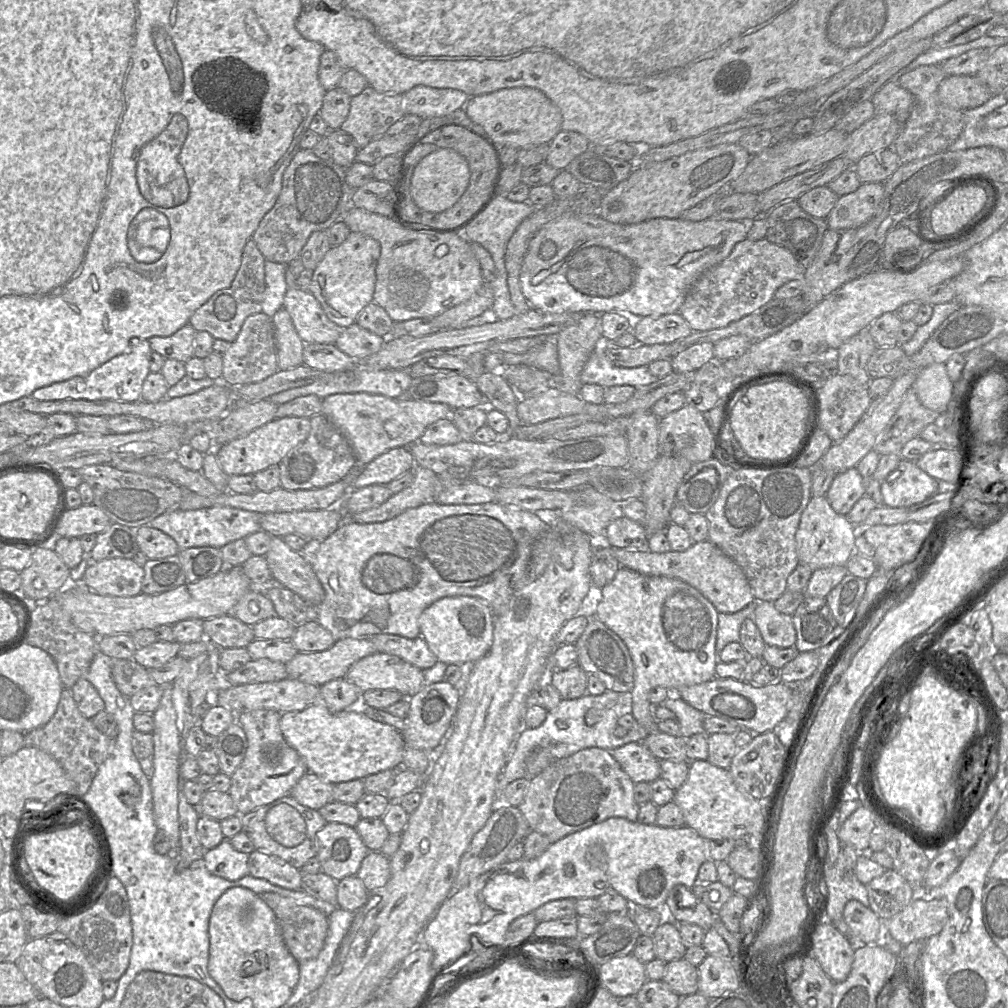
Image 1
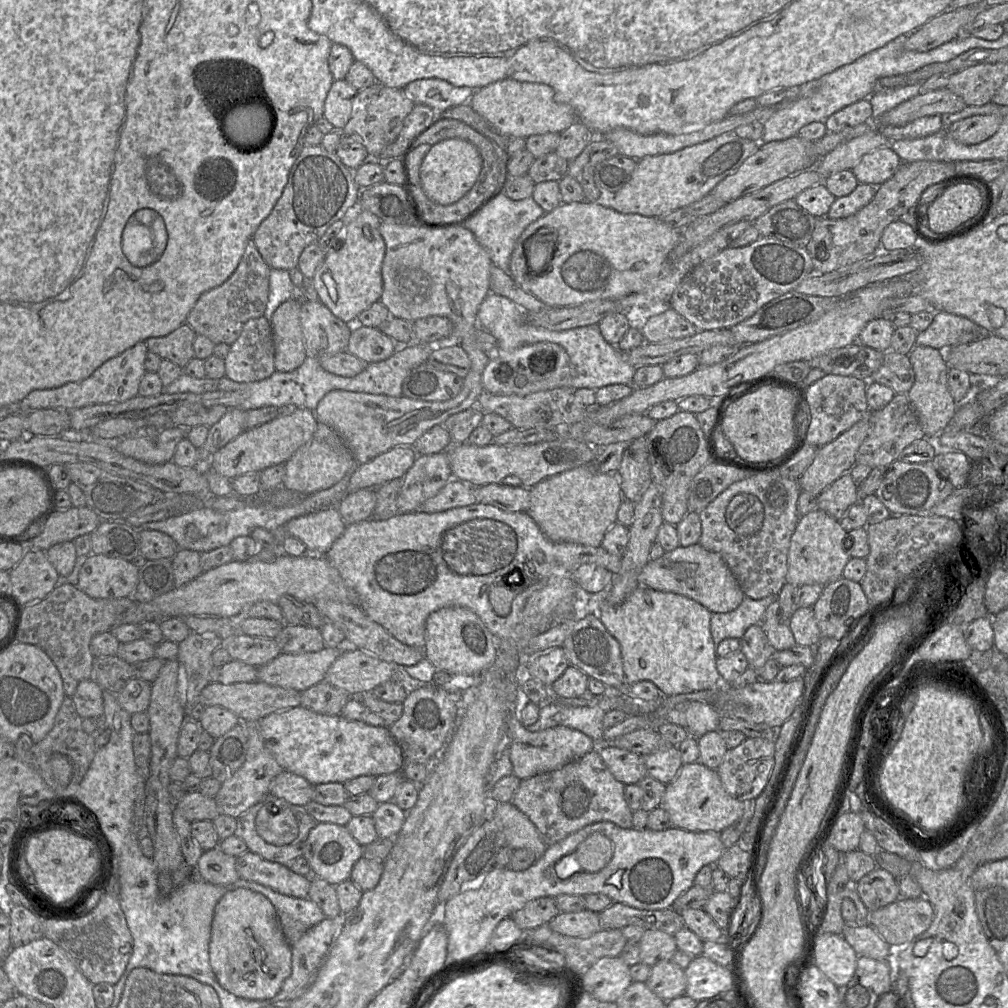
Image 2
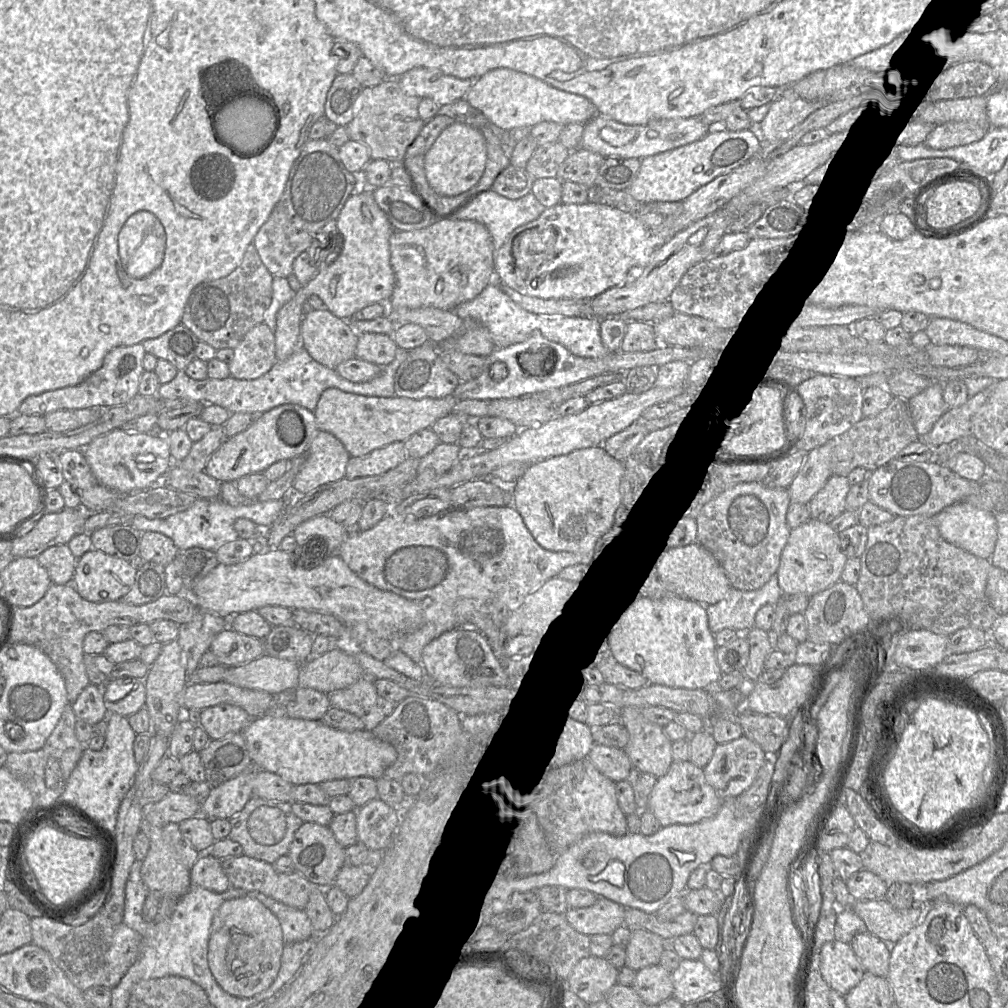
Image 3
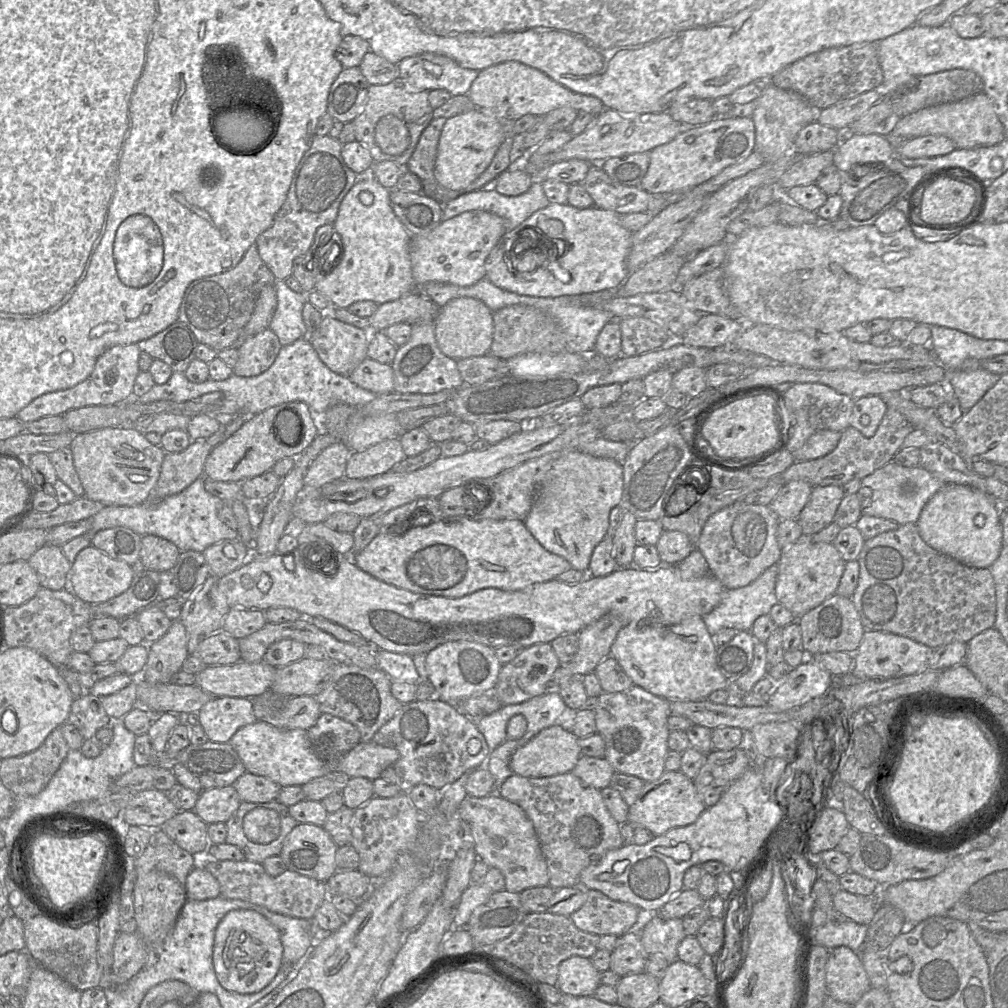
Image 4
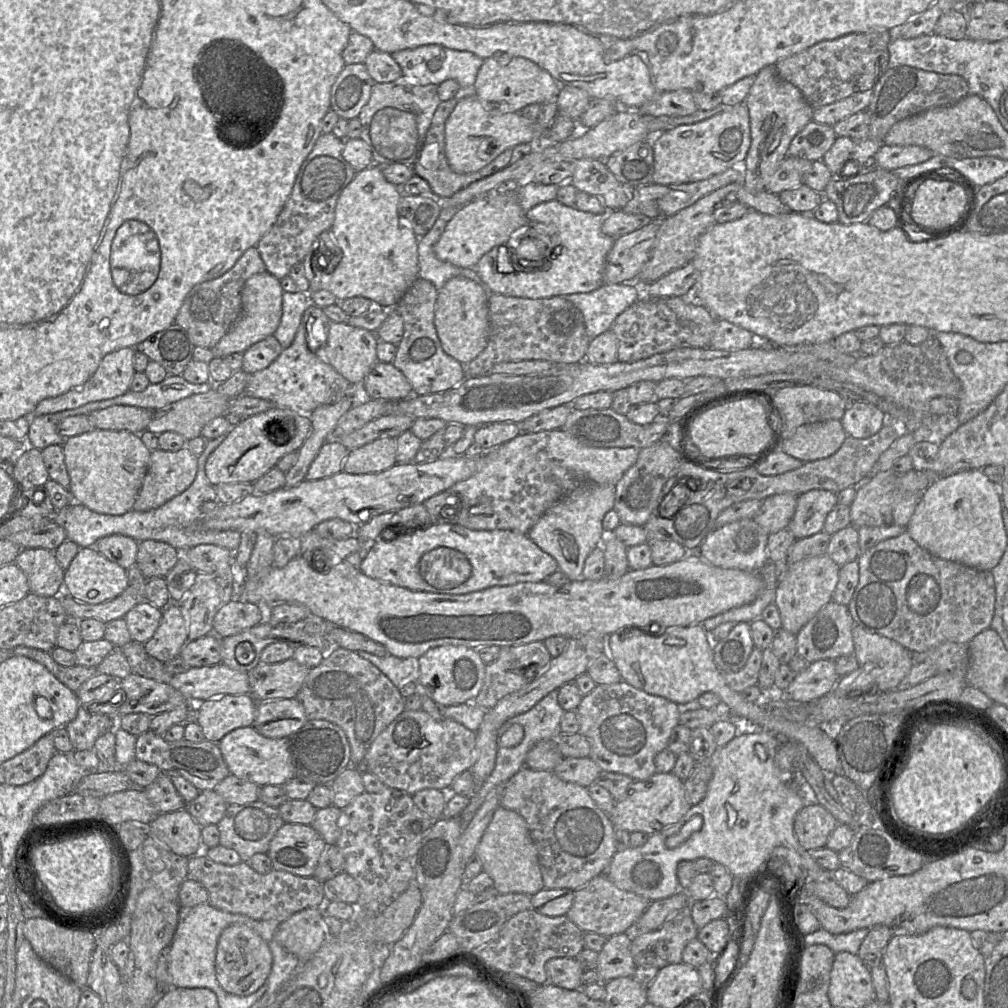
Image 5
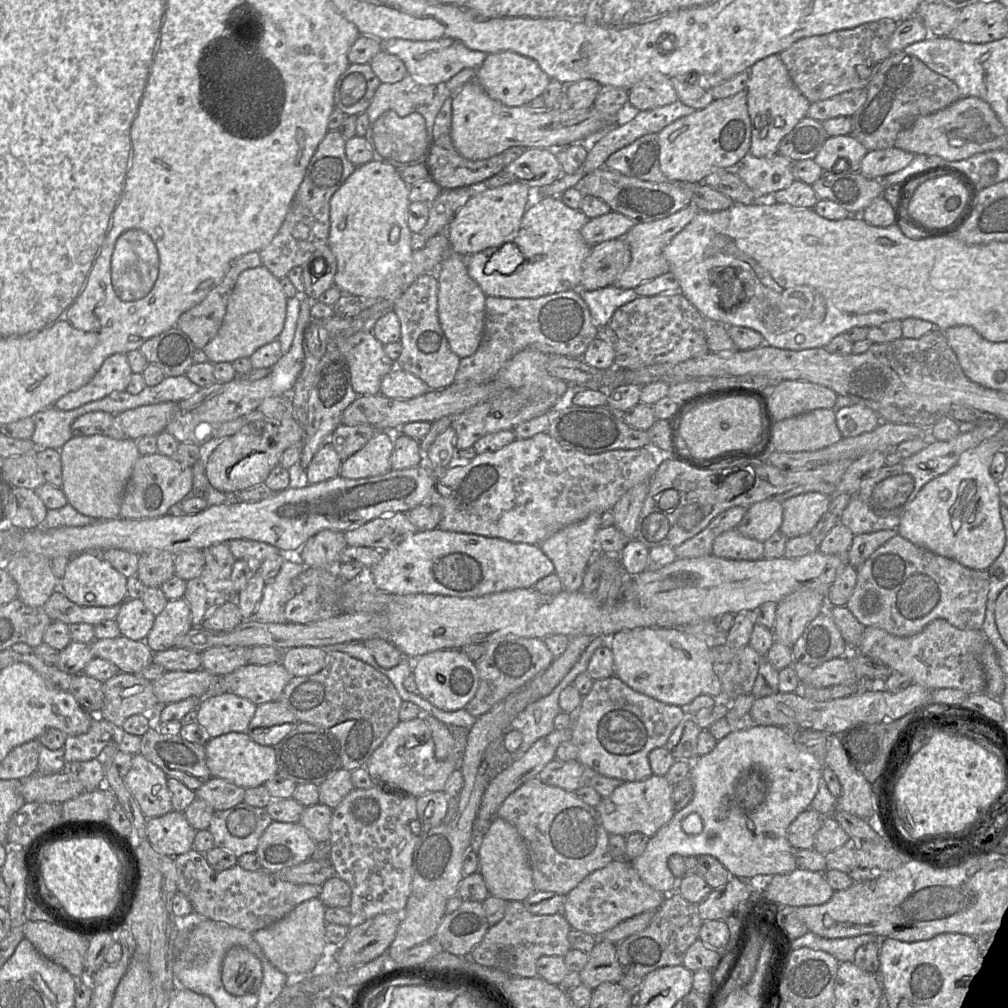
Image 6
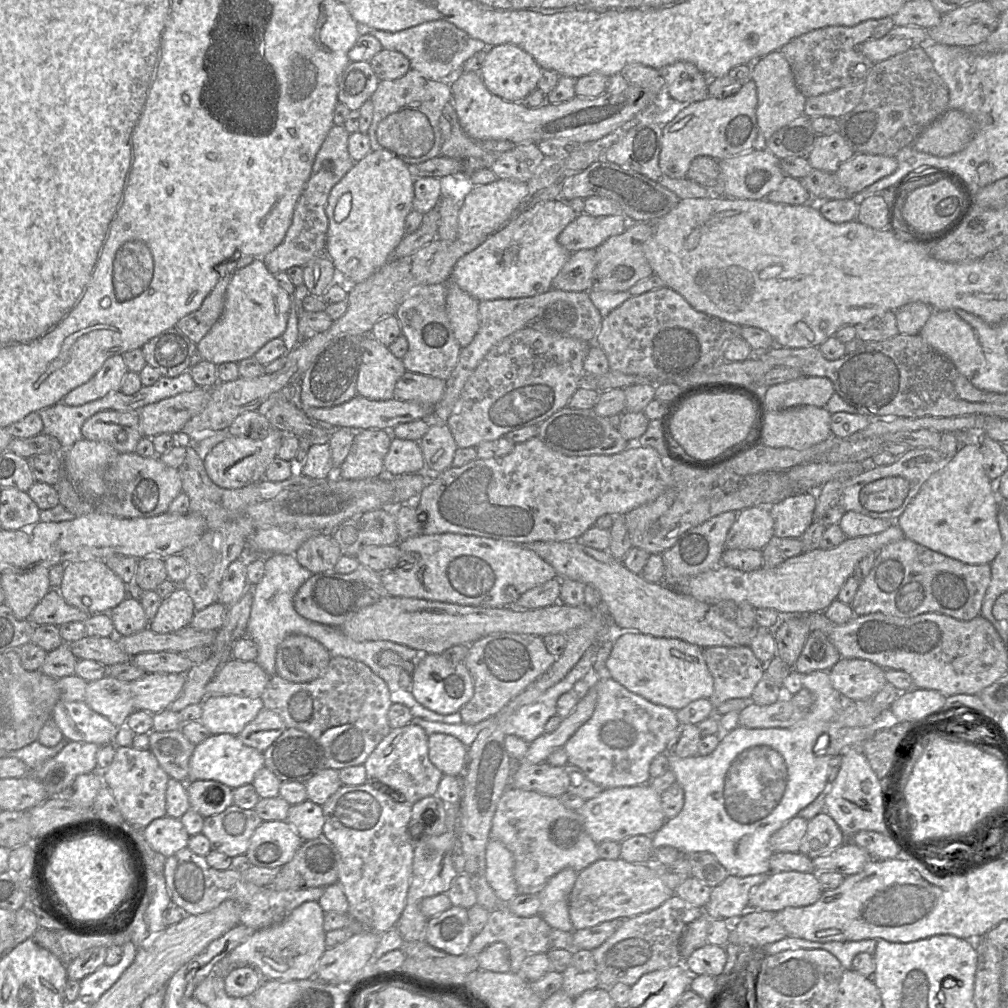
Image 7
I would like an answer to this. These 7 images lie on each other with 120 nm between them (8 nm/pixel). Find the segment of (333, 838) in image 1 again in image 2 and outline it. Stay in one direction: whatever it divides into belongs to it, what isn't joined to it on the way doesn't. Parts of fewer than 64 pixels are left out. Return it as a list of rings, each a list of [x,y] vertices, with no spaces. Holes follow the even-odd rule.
[[[317,823],[308,834],[302,856],[309,862],[312,876],[336,886],[350,878],[354,864],[362,857],[362,846],[352,837],[345,826]]]

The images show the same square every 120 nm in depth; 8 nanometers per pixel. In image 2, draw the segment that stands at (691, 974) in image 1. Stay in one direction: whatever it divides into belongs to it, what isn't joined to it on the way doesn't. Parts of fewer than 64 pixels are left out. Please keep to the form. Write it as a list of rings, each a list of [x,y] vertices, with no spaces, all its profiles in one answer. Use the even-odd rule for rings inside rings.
[[[661,961],[651,967],[651,973],[645,982],[648,988],[664,1001],[685,995],[685,969],[673,961]]]

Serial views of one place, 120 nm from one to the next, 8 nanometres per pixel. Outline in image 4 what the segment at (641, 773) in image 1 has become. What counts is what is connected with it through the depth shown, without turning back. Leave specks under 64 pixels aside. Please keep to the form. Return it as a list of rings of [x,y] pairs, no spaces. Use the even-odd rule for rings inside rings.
[[[581,755],[571,772],[587,785],[601,790],[610,786],[615,770],[605,757]]]

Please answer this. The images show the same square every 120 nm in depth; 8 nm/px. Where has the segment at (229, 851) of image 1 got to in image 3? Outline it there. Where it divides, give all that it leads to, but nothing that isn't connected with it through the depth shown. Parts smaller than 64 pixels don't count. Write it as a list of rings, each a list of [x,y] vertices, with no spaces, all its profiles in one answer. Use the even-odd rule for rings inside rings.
[[[210,854],[196,860],[190,870],[190,879],[191,886],[199,886],[217,893],[222,893],[230,887],[220,859]]]

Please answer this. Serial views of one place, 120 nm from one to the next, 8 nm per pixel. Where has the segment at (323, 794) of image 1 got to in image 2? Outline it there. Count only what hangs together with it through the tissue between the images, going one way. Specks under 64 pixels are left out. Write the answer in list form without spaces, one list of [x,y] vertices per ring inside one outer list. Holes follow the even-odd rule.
[[[282,771],[271,781],[268,793],[291,804],[305,806],[312,801],[313,785],[297,774]]]

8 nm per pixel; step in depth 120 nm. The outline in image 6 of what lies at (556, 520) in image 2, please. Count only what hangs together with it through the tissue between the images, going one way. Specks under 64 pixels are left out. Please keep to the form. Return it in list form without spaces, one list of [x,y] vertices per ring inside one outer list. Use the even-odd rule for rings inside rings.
[[[591,513],[584,520],[570,524],[537,545],[552,562],[562,589],[577,592],[582,589],[583,576],[588,564],[596,555],[595,535],[600,528],[602,513]]]

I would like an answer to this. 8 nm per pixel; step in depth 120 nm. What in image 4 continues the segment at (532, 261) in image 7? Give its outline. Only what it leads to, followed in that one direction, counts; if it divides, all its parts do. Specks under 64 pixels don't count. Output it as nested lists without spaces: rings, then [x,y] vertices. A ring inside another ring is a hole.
[[[550,203],[525,221],[525,228],[531,227],[539,233],[545,230],[549,240],[556,241],[557,253],[553,251],[550,259],[539,261],[537,269],[533,271],[517,272],[513,265],[518,262],[518,258],[512,253],[506,258],[504,242],[501,240],[485,261],[486,278],[494,285],[520,295],[560,297],[616,290],[629,276],[626,259],[631,249],[633,233],[621,225],[619,214],[595,205],[576,208],[567,203]],[[559,244],[563,244],[561,250]]]

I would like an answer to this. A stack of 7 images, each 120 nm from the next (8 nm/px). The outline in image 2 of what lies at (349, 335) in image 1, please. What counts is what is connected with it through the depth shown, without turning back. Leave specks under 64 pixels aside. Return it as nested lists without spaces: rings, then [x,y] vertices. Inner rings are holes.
[[[352,324],[353,329],[346,351],[366,364],[381,362],[391,357],[398,344],[378,328]]]

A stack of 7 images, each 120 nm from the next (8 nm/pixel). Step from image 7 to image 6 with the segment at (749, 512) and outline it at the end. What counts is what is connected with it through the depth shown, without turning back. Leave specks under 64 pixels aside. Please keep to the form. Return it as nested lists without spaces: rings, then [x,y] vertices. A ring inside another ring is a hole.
[[[765,500],[747,508],[736,529],[745,537],[764,543],[774,533],[780,531],[782,520],[782,503]]]

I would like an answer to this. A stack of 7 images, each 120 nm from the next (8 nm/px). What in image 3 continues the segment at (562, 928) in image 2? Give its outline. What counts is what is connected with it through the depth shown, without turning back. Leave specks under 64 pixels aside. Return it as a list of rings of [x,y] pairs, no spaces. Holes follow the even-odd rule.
[[[599,897],[593,905],[568,909],[564,915],[571,927],[579,933],[611,935],[624,925],[625,910],[622,905]]]

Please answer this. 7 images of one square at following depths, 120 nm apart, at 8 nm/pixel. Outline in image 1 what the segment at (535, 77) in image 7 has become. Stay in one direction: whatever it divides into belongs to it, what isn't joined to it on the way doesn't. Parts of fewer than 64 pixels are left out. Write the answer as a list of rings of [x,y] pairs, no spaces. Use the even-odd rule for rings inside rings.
[[[512,87],[470,96],[464,110],[468,117],[482,126],[487,137],[495,146],[525,146],[549,144],[562,130],[560,109],[540,90],[532,87]]]

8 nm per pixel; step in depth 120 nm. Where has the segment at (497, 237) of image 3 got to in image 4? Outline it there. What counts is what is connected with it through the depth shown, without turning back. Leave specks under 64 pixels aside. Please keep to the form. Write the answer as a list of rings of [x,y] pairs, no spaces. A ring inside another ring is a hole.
[[[535,179],[528,191],[518,196],[500,194],[493,187],[461,194],[443,203],[441,221],[466,211],[483,210],[503,218],[506,231],[509,232],[549,204],[541,179]]]

